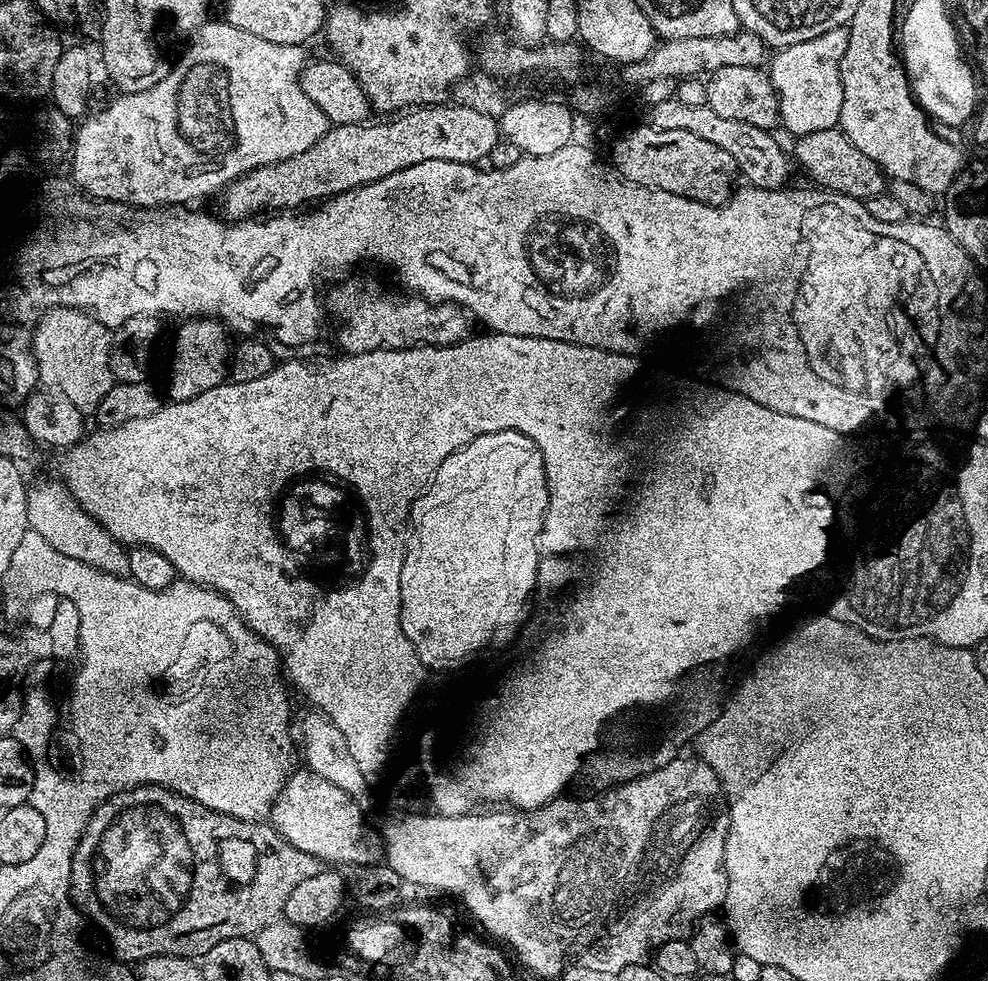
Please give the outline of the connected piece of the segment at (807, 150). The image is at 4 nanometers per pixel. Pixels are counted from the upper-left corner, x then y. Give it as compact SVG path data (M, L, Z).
M839 127L814 131L812 134L799 137L794 143L794 156L797 160L795 163L806 170L813 183L827 191L841 192L844 196L863 201L885 193L888 186L885 173L873 159L867 158L862 150L858 150Z

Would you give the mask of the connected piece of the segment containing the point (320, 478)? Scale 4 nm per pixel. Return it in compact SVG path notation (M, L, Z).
M312 460L312 468L300 468L300 472L284 476L284 484L276 488L276 496L264 512L268 528L272 528L272 540L284 552L284 560L292 564L292 572L300 580L308 580L312 588L320 588L324 596L328 592L348 592L348 588L364 584L364 576L368 576L370 552L360 544L371 546L374 542L372 512L368 512L368 500L360 496L360 488L348 476L344 476L344 488L352 488L352 492L344 492L344 504L340 504L340 472Z

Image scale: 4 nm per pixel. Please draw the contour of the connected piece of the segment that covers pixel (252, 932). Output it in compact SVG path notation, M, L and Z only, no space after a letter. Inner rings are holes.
M141 784L109 796L107 800L97 804L89 815L88 824L85 825L84 832L81 833L80 840L76 844L76 853L72 855L70 899L79 911L81 908L100 927L100 932L108 939L108 944L116 955L113 957L117 961L139 962L151 956L203 958L210 950L214 950L214 946L218 946L218 942L226 938L255 937L258 932L273 923L283 913L286 898L290 898L290 893L301 882L306 882L306 878L314 878L314 874L321 871L321 860L302 854L294 846L290 846L290 842L281 838L271 823L227 816L210 810L205 804L199 804L189 796L183 796L182 793L174 792L170 788L159 784Z

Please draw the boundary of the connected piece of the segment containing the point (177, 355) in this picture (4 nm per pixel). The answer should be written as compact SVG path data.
M188 318L183 323L176 336L176 349L172 352L172 369L168 372L166 396L169 401L189 400L206 390L214 390L225 383L230 368L230 343L224 337L225 325L219 319Z

